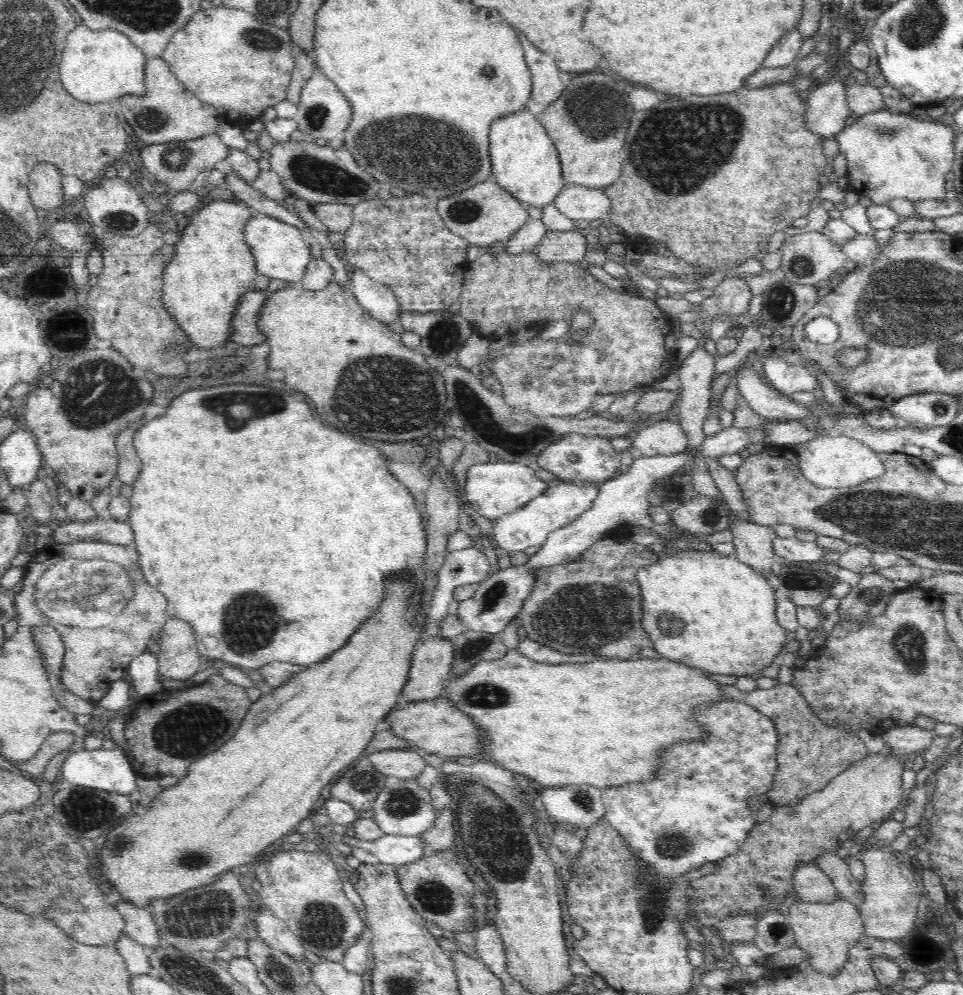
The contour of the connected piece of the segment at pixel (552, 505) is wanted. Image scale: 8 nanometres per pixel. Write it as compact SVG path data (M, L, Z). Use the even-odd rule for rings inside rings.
M560 483L548 487L542 494L527 502L524 506L494 520L493 538L500 548L506 551L524 551L530 546L542 546L546 538L554 531L562 529L590 510L592 502L598 496L598 486L589 484Z

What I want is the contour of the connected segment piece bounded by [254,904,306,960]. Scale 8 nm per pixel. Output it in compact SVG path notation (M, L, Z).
M261 904L258 916L254 918L258 938L272 949L288 954L296 960L304 959L306 950L302 942L291 932L291 928Z

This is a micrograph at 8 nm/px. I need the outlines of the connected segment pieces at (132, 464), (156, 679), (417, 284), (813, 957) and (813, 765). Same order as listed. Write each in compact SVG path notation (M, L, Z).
M131 429L122 430L115 438L117 447L119 466L117 477L123 484L131 485L134 479L139 476L142 470L142 462L135 452L133 436L135 432Z
M148 649L129 663L125 678L131 683L132 694L138 698L163 690L157 655Z
M401 193L387 200L364 200L353 207L353 222L345 230L343 242L349 267L366 273L372 281L388 285L402 313L456 308L470 264L466 259L470 244L444 226L432 199Z
M840 895L832 904L798 901L788 908L787 918L795 933L796 946L806 952L804 959L827 975L835 973L847 961L850 948L864 935L861 913L854 904L840 898Z
M780 683L770 689L756 688L750 692L726 684L720 684L719 689L730 700L752 706L774 722L779 736L777 772L770 790L763 797L773 806L796 806L802 798L822 790L837 774L869 755L857 732L822 721L791 684Z

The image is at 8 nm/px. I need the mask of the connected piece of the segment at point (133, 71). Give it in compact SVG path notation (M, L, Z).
M82 23L76 25L76 30L68 34L66 48L62 52L60 62L62 86L76 100L88 104L115 102L128 94L140 97L146 92L145 60L145 54L126 34L120 34L116 30L92 32Z

